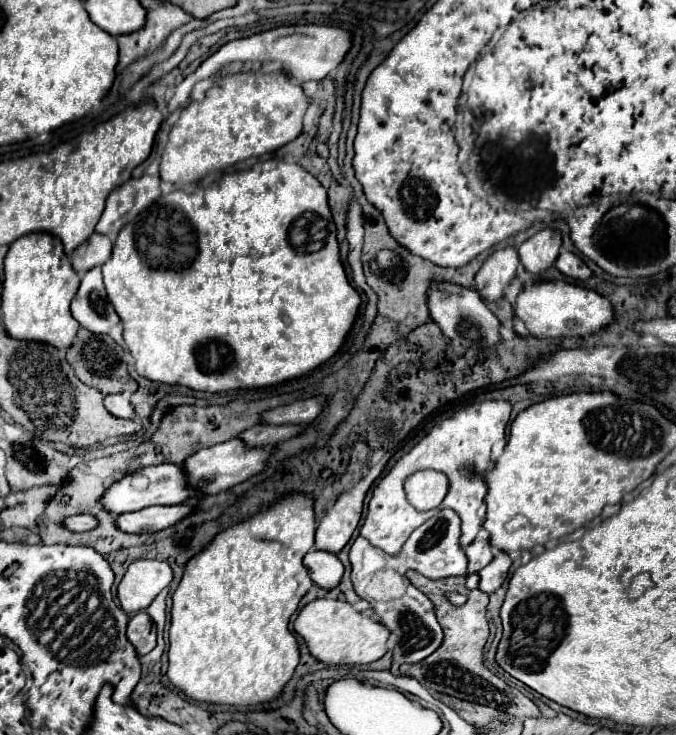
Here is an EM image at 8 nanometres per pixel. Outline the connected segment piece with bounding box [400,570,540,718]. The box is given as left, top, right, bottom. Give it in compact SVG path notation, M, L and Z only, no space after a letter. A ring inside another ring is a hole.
M408 570L408 580L424 594L432 600L434 604L434 612L436 618L444 630L444 642L442 646L428 656L426 660L418 662L418 664L404 664L400 670L404 674L410 674L412 678L416 678L424 688L428 688L430 692L444 692L468 702L476 702L476 704L484 704L490 708L496 708L500 712L508 712L510 716L516 718L526 718L526 716L540 716L538 706L526 698L518 688L510 686L508 682L500 680L500 676L496 676L492 670L488 670L484 666L484 646L488 640L488 620L486 620L486 606L488 606L488 594L482 594L478 588L476 590L466 590L464 576L450 576L450 578L442 578L442 580L430 580L414 570ZM446 592L460 592L468 596L468 602L464 606L454 606L448 602L448 598L444 596Z

